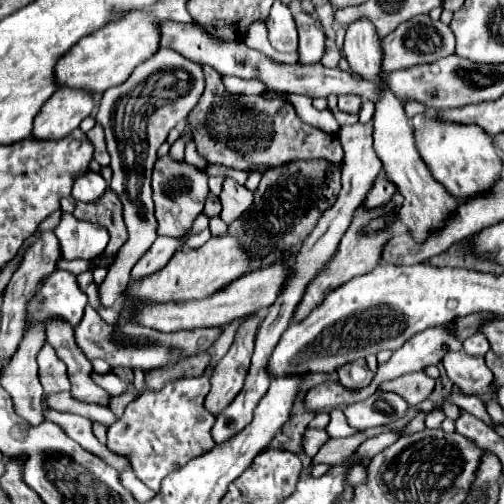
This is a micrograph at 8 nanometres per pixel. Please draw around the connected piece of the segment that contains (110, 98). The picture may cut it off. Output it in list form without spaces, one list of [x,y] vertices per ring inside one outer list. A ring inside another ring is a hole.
[[[157,49],[155,55],[135,67],[125,83],[103,93],[97,121],[105,129],[107,151],[111,155],[113,179],[109,187],[117,193],[125,207],[125,223],[129,229],[127,243],[119,249],[115,263],[109,267],[107,279],[99,287],[101,303],[107,307],[117,305],[117,301],[123,297],[123,291],[131,279],[133,265],[157,239],[157,219],[151,199],[151,171],[157,159],[157,149],[177,123],[187,121],[203,89],[205,77],[199,65],[191,63],[171,49]]]

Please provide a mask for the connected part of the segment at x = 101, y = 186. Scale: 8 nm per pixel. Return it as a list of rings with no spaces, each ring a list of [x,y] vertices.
[[[89,171],[87,175],[83,175],[75,181],[71,195],[73,195],[75,201],[93,203],[93,201],[101,199],[105,195],[105,191],[107,191],[107,181],[101,177],[101,173]]]

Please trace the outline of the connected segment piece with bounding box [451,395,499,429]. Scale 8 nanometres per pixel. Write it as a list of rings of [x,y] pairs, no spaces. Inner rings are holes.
[[[453,395],[451,403],[455,403],[457,407],[461,407],[461,409],[465,409],[465,411],[469,411],[471,415],[479,417],[479,419],[481,419],[485,425],[489,425],[491,429],[499,427],[499,423],[495,423],[495,421],[489,417],[489,413],[487,413],[487,409],[485,409],[485,405],[483,405],[481,399],[477,399],[477,397],[467,397],[467,395]]]

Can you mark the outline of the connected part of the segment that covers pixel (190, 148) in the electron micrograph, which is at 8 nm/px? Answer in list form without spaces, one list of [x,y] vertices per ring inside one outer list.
[[[191,140],[189,145],[187,145],[185,148],[184,160],[187,161],[187,163],[191,163],[191,165],[199,167],[199,169],[208,169],[207,162],[198,154],[196,145],[193,140]]]

